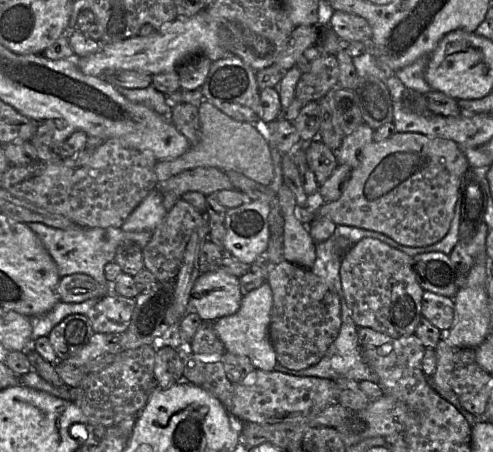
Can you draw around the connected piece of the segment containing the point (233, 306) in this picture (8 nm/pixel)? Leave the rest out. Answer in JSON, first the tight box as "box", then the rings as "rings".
{"box":[188,271,243,322],"rings":[[[224,271],[202,274],[189,297],[188,311],[196,312],[203,322],[214,322],[236,313],[243,294],[239,278]]]}

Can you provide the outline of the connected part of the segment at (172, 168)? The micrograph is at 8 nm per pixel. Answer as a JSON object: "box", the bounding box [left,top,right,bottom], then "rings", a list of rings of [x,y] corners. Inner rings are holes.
{"box":[155,100,274,186],"rings":[[[203,100],[198,106],[201,139],[181,156],[172,160],[161,160],[155,165],[158,182],[197,167],[213,167],[222,171],[233,170],[265,186],[274,177],[274,167],[268,141],[252,123],[237,121]]]}

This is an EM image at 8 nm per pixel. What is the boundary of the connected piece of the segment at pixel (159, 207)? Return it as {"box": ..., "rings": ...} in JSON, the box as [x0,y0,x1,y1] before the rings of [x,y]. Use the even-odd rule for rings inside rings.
{"box":[121,188,167,231],"rings":[[[155,188],[129,214],[121,229],[124,231],[153,231],[167,213],[163,205],[163,194]]]}

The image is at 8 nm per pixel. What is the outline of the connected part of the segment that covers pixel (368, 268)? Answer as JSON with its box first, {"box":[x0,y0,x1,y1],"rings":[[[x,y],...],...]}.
{"box":[340,238,423,338],"rings":[[[363,238],[351,245],[340,265],[340,278],[344,297],[358,327],[369,327],[392,338],[412,335],[422,317],[423,289],[413,269],[413,258],[401,250],[374,239]]]}

